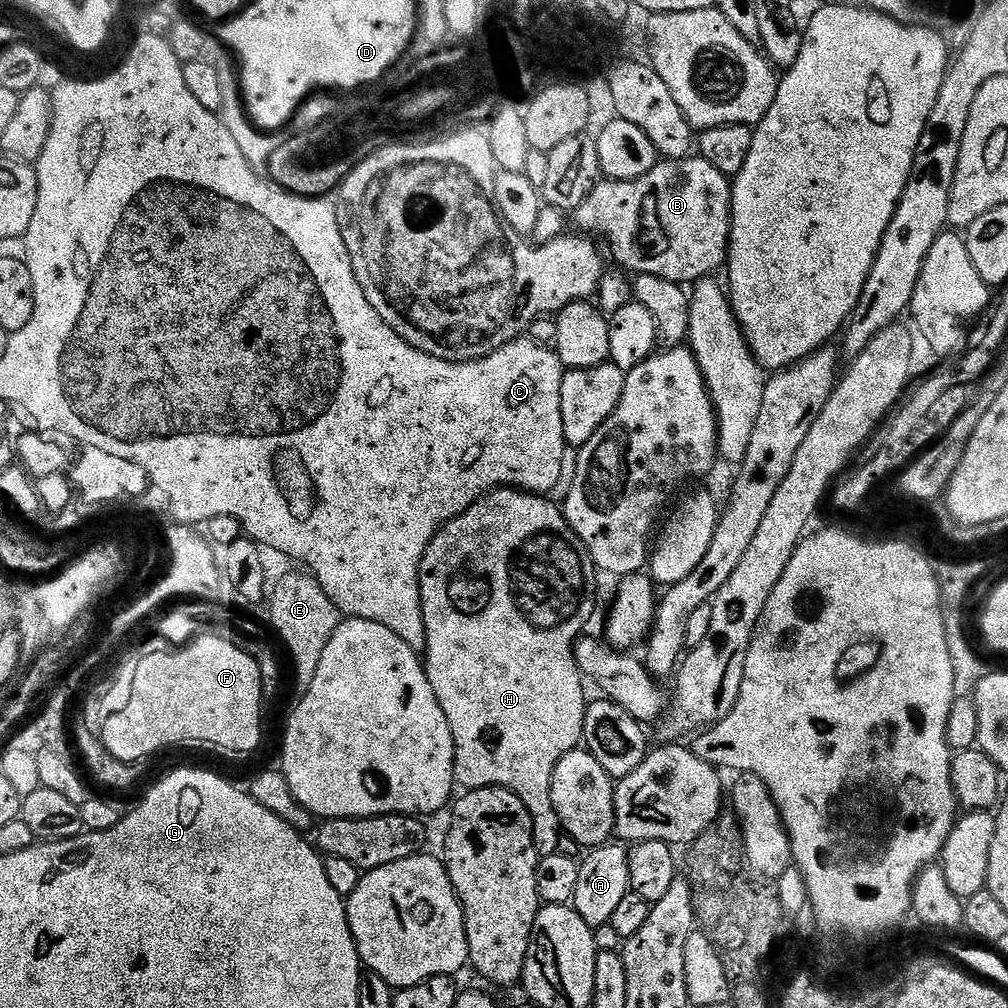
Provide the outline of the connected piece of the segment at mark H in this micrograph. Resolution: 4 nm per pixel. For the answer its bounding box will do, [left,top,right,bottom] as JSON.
[420,486,598,857]

